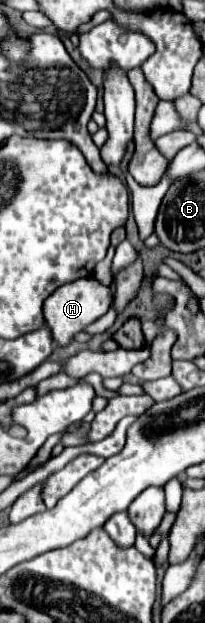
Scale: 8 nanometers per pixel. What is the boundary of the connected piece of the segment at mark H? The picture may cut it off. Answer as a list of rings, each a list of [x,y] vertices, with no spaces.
[[[81,278],[69,284],[63,284],[61,288],[57,288],[43,306],[43,316],[45,316],[45,324],[51,330],[53,342],[59,348],[65,348],[73,342],[73,338],[83,332],[89,324],[93,324],[97,318],[101,318],[111,304],[111,292],[109,288],[101,286],[95,278]]]

